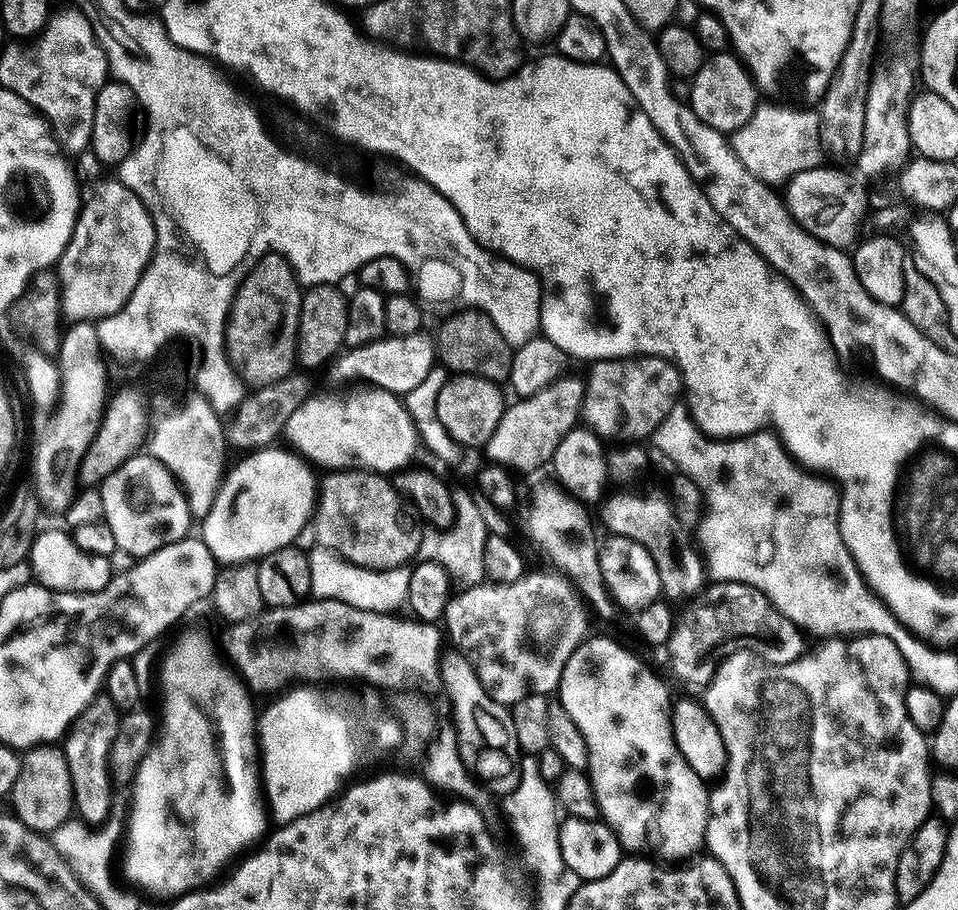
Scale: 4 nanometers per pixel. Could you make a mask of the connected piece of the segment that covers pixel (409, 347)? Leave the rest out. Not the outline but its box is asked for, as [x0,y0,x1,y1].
[331,330,438,392]

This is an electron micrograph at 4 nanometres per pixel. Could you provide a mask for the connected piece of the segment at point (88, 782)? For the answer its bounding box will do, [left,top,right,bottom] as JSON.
[62,694,121,826]

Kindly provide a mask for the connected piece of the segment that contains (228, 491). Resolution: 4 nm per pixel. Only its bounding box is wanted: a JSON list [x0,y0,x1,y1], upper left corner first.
[202,451,318,565]

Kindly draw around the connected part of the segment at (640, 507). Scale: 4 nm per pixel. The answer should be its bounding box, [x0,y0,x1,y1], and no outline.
[599,495,706,601]

